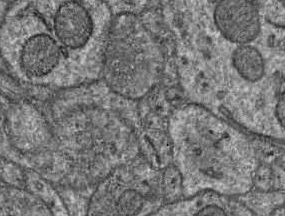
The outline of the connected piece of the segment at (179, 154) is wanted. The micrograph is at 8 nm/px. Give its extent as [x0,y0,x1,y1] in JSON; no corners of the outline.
[166,103,260,199]

